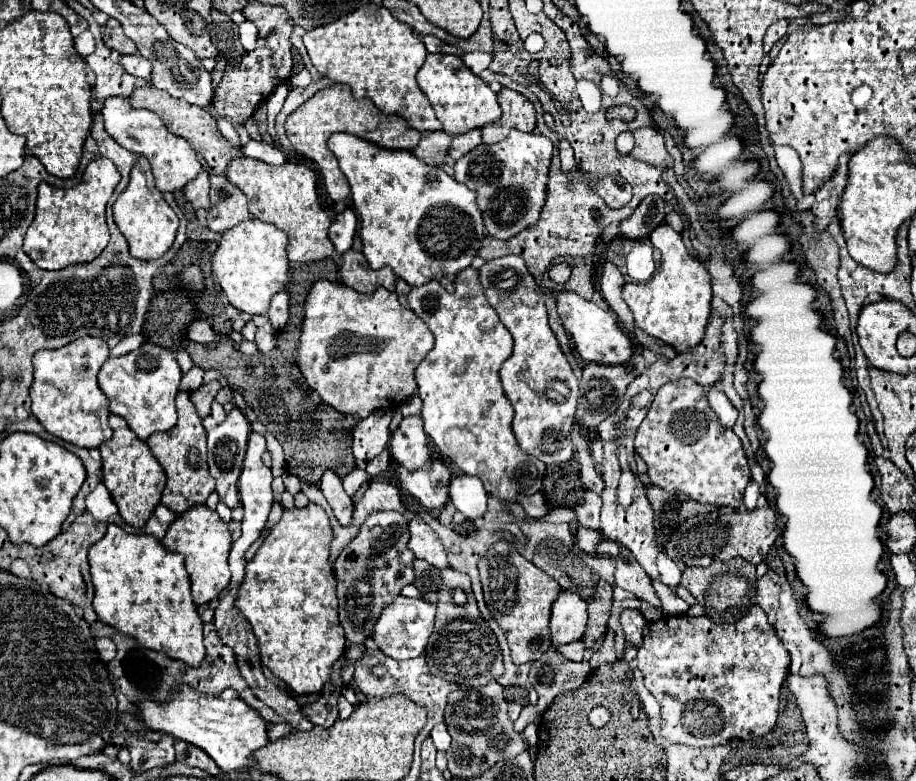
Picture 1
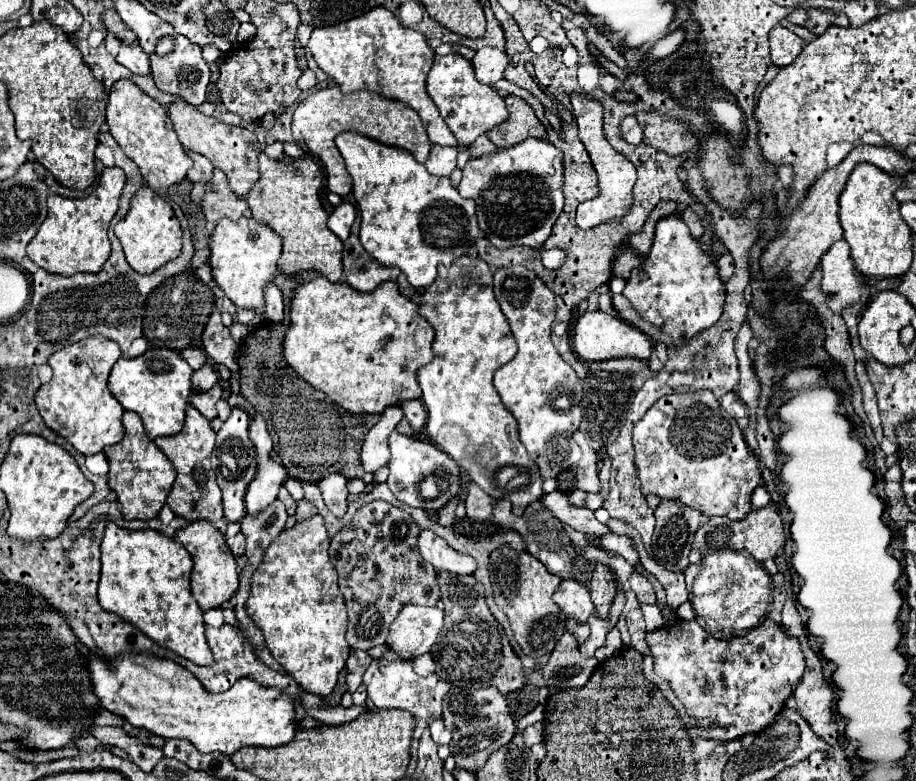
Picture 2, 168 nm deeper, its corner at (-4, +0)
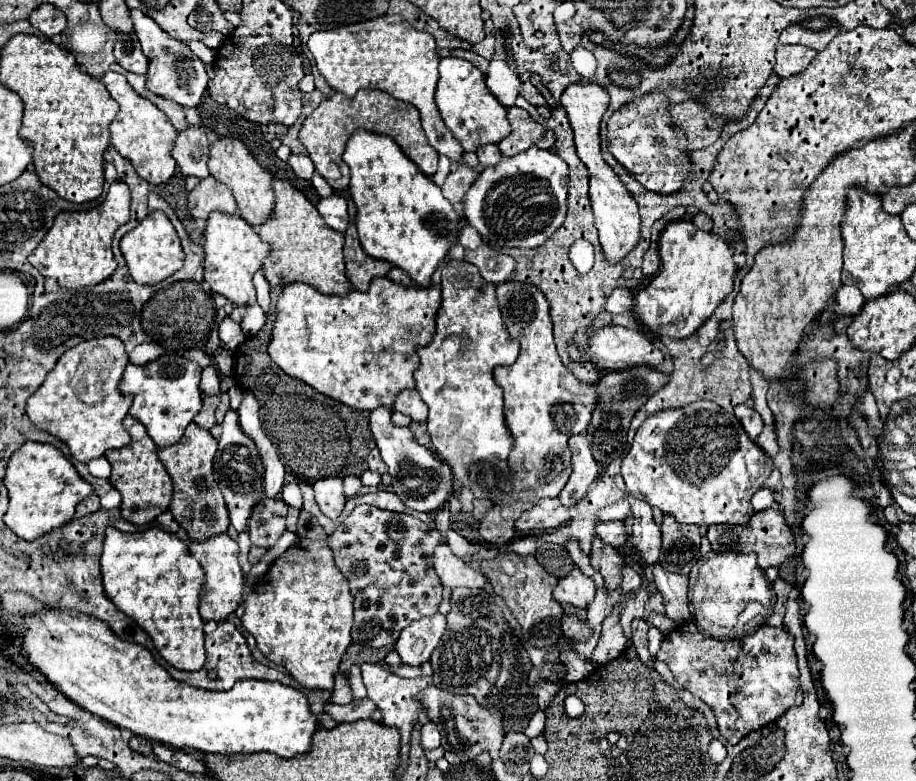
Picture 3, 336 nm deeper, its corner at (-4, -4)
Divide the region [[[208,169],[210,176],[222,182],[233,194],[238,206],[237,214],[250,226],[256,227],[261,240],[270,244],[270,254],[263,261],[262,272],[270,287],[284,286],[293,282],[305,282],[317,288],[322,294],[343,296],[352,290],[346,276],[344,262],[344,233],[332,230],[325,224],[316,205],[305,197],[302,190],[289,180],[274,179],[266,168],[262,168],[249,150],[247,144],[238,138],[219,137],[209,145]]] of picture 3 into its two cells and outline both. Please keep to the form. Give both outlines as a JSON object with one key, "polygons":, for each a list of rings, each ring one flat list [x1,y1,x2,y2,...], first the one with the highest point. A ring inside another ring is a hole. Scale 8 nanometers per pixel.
{"polygons":[[[219,137,216,142,210,143,208,169,210,176,229,188,238,206,237,214,250,226,259,227,272,216,275,204,272,188,274,177,269,170,262,168,243,140]],[[272,180,275,204,272,216,256,227,261,240,270,244,270,254,263,261,262,272,270,287,305,282,322,294,343,296,352,290,344,262,344,233,325,224,316,205,289,180]]]}

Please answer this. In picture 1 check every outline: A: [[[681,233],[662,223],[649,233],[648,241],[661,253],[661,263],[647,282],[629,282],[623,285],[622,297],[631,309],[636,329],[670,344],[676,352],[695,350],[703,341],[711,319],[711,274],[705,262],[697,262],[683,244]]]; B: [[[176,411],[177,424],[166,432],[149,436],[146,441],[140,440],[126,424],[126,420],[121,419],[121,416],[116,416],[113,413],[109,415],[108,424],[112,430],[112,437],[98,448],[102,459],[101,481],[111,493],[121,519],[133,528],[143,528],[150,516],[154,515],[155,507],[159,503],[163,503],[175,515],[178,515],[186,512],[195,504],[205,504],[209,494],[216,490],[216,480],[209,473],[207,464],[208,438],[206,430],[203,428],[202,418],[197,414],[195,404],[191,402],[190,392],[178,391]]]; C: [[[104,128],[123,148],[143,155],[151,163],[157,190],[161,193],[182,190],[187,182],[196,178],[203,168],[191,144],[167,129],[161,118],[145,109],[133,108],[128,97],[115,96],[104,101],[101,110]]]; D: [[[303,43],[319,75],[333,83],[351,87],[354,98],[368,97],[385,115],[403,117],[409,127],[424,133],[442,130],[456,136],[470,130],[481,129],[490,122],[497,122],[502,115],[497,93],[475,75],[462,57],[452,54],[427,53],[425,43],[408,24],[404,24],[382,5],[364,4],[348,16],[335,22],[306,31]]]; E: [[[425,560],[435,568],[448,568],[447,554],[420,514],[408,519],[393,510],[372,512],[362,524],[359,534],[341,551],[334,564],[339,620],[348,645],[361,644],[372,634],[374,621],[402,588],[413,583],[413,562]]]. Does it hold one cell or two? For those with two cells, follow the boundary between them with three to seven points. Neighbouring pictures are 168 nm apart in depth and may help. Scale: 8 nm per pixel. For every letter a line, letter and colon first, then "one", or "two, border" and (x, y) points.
A: one
B: two, border (146, 440), (150, 452), (156, 458), (165, 475), (160, 502)
C: one
D: two, border (428, 53), (415, 74), (415, 80), (432, 107), (436, 119), (442, 128)
E: two, border (409, 520), (407, 522), (409, 535), (407, 546), (415, 559)

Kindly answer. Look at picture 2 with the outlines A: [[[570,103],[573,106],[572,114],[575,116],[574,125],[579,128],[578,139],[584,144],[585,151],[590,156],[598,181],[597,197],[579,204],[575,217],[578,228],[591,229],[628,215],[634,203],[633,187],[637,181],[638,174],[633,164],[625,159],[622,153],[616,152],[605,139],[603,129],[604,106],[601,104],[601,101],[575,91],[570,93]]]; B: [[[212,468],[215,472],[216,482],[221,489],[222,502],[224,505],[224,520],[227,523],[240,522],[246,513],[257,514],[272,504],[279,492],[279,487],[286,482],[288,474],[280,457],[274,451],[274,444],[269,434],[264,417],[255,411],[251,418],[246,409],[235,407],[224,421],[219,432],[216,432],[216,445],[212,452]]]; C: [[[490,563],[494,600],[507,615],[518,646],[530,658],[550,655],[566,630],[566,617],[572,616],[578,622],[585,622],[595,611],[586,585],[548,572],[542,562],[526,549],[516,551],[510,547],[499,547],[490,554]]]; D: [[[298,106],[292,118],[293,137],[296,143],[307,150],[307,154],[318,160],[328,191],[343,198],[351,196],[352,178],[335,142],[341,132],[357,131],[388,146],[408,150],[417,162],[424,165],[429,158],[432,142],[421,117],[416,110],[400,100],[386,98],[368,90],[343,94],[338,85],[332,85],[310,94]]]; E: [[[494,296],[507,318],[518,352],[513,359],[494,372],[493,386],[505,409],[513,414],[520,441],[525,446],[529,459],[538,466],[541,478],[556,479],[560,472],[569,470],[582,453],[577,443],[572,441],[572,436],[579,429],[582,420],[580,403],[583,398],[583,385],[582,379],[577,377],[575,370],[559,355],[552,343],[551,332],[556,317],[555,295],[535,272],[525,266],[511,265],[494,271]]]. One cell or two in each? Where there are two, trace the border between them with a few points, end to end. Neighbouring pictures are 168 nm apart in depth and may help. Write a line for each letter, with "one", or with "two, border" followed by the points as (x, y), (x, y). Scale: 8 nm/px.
A: one
B: two, border (252, 418), (248, 437), (254, 445), (257, 464), (244, 494), (246, 512)
C: two, border (561, 578), (551, 598), (566, 616)
D: one
E: one

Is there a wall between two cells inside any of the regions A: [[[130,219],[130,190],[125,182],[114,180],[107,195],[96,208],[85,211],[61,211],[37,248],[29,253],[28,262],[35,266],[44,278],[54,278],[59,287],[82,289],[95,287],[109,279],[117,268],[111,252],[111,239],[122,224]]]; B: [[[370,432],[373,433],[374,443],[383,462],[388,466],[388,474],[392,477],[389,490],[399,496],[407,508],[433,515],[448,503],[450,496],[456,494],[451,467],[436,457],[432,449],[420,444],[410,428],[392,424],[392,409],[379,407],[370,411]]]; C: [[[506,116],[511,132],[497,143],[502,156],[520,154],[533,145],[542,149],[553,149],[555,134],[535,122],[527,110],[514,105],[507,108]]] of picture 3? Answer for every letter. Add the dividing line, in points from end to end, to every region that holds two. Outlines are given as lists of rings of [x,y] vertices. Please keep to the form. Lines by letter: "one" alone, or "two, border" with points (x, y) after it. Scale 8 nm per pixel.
A: one
B: one
C: one

